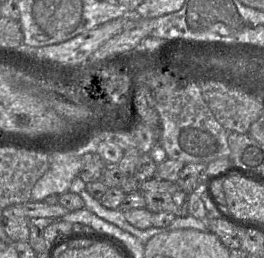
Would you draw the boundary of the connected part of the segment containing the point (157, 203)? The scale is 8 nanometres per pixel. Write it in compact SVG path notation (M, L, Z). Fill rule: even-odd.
M151 178L142 182L140 189L146 208L152 213L171 212L176 217L189 215L188 204L191 194L181 189L177 182Z

